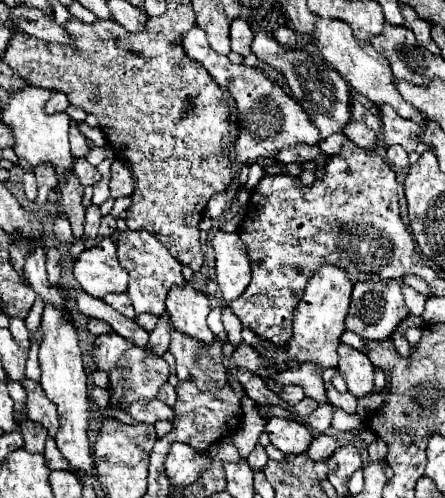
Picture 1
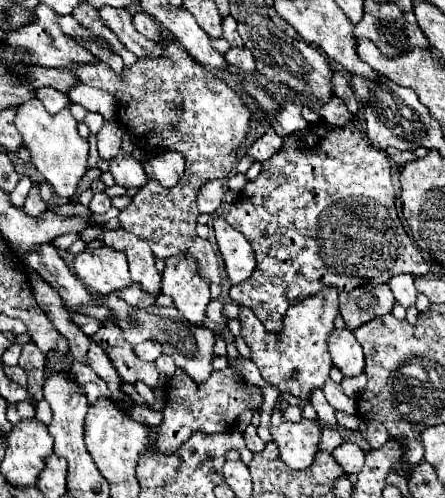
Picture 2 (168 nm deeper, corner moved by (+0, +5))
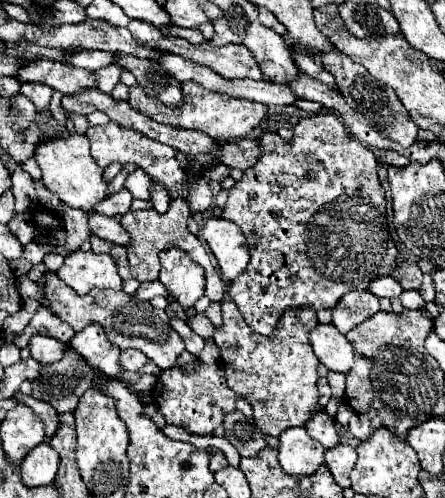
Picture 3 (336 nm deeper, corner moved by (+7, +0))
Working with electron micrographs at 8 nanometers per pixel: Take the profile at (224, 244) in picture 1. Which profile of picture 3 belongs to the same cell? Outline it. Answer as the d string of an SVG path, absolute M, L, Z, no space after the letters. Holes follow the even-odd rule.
M209 218L203 226L203 238L215 254L223 276L231 282L249 264L249 248L243 232L225 218Z

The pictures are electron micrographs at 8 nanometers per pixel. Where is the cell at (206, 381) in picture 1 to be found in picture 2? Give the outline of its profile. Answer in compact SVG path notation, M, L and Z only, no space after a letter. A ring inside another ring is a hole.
M116 293L102 295L100 299L96 299L96 305L104 305L112 311L110 321L124 331L124 339L128 343L136 345L136 343L144 343L144 341L152 341L152 339L160 341L162 353L170 355L174 359L176 367L182 371L188 371L188 375L192 375L192 379L196 379L196 383L202 383L202 379L208 379L208 375L212 373L210 361L214 355L212 353L214 335L200 325L188 323L174 305L170 305L170 307L160 307L160 305L132 307L124 299L120 299Z

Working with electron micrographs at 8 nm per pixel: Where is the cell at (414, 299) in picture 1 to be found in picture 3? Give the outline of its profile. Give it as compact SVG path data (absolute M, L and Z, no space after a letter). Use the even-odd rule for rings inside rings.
M381 276L369 286L369 292L373 292L379 298L399 298L403 288L393 276Z

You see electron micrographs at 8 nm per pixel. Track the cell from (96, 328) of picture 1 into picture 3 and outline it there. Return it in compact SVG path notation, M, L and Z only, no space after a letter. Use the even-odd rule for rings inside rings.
M41 306L35 316L31 318L31 322L27 324L27 328L15 336L15 344L19 348L25 348L29 344L29 338L33 334L45 334L45 336L53 336L65 344L69 344L69 340L73 338L75 330L69 328L69 324L65 324L59 316L55 316L47 306Z

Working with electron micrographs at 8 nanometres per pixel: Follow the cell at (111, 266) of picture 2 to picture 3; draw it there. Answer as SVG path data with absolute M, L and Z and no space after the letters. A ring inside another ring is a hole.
M75 250L65 258L57 276L81 296L93 288L123 288L117 264L109 254Z

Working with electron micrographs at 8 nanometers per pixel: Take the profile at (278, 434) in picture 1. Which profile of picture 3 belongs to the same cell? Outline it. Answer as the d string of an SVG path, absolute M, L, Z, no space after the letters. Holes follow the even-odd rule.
M287 428L279 436L279 464L287 474L313 474L323 464L323 452L305 428Z

